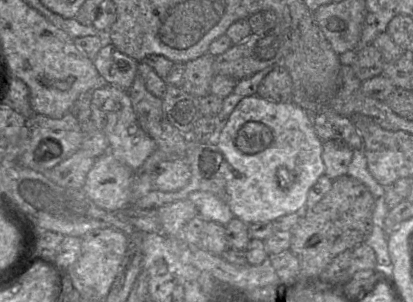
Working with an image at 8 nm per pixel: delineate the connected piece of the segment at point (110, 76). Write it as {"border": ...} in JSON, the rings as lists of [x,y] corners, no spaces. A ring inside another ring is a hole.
{"border":[[[112,43],[104,45],[93,63],[107,84],[128,91],[138,74],[138,62],[120,52]]]}

